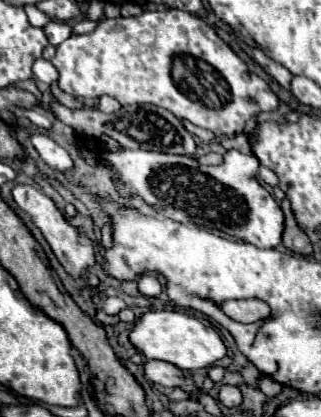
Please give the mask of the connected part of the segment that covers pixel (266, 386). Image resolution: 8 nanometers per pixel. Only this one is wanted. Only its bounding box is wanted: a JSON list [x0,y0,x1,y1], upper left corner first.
[259,377,281,399]

